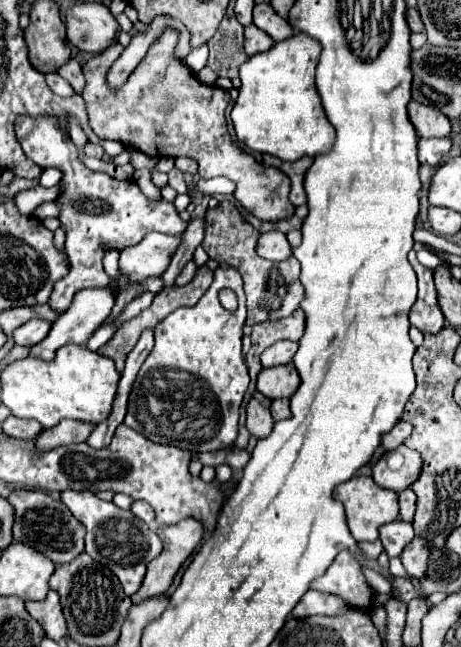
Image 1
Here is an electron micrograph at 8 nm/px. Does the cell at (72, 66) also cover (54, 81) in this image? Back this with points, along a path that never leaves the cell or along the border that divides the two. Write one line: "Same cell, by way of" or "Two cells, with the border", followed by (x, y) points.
Two cells, with the border (58, 73), (69, 82), (69, 85), (75, 90), (75, 94)

